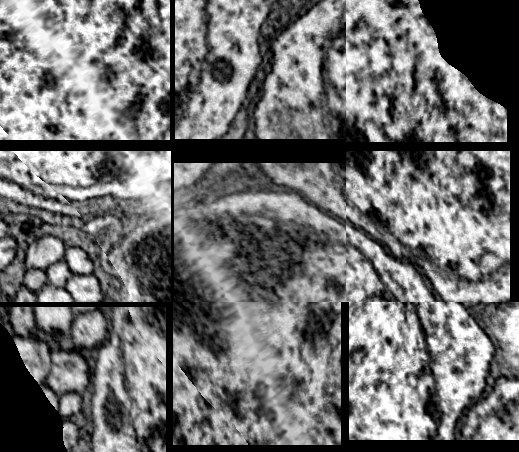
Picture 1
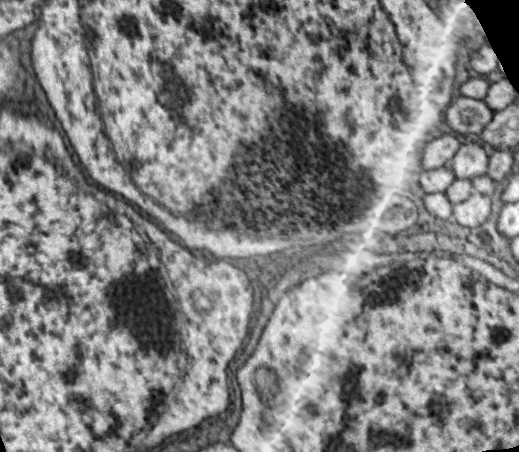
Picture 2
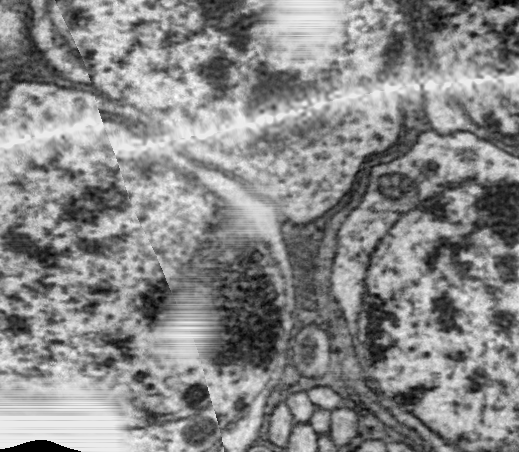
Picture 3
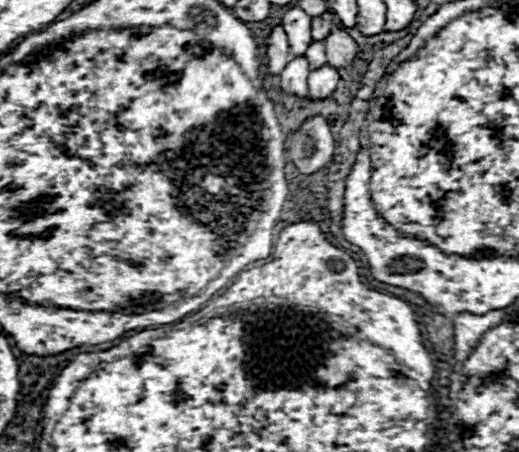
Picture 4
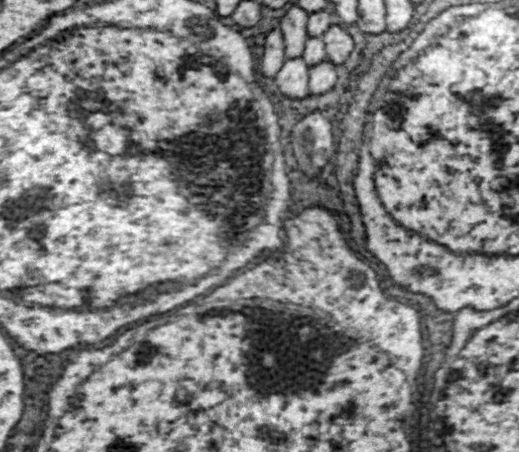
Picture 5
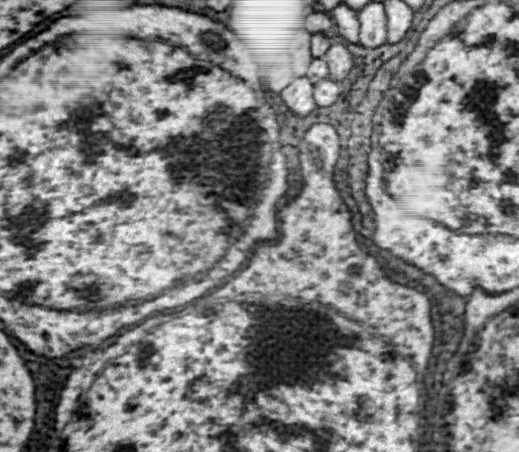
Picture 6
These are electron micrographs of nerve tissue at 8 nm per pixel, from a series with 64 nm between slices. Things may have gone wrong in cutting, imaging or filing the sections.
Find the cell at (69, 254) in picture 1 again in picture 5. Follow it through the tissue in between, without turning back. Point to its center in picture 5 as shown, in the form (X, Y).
(323, 77)

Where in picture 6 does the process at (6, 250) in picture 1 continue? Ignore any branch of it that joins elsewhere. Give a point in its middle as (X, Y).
(373, 18)

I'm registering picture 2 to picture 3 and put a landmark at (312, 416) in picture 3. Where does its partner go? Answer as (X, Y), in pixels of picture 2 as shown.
(444, 190)

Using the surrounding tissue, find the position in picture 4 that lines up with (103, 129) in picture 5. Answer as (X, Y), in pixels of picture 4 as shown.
(100, 142)

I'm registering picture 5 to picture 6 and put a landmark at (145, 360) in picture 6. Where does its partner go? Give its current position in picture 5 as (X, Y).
(144, 359)

